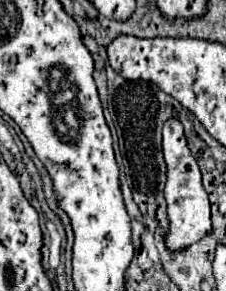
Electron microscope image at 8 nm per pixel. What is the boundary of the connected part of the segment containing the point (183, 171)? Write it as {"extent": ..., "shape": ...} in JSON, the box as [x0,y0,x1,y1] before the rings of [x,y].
{"extent":[162,119,210,253],"shape":[[[168,119],[164,123],[162,131],[162,147],[164,147],[164,159],[166,159],[166,187],[164,187],[164,199],[168,205],[168,233],[164,237],[164,245],[170,253],[184,251],[188,245],[200,241],[206,233],[210,233],[210,202],[208,194],[202,187],[202,175],[196,165],[196,159],[190,155],[186,137],[182,131],[182,125],[178,119]]]}

